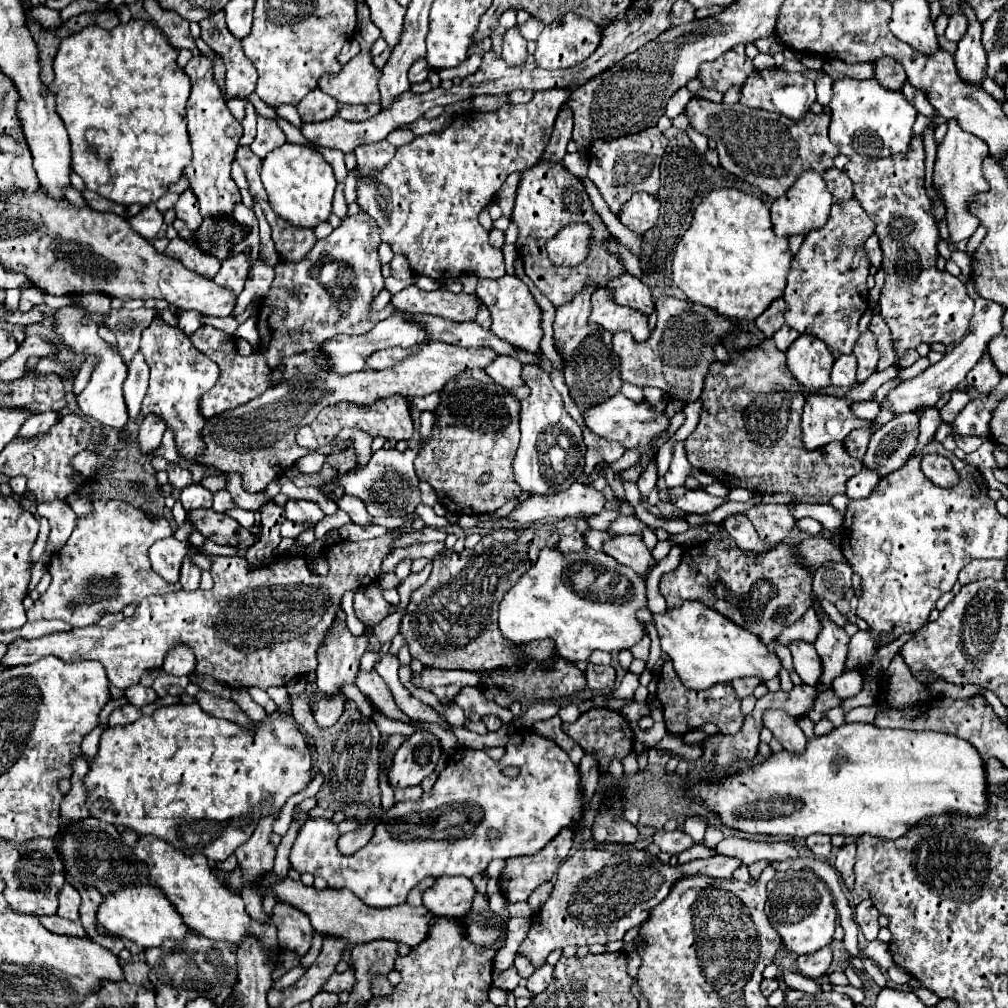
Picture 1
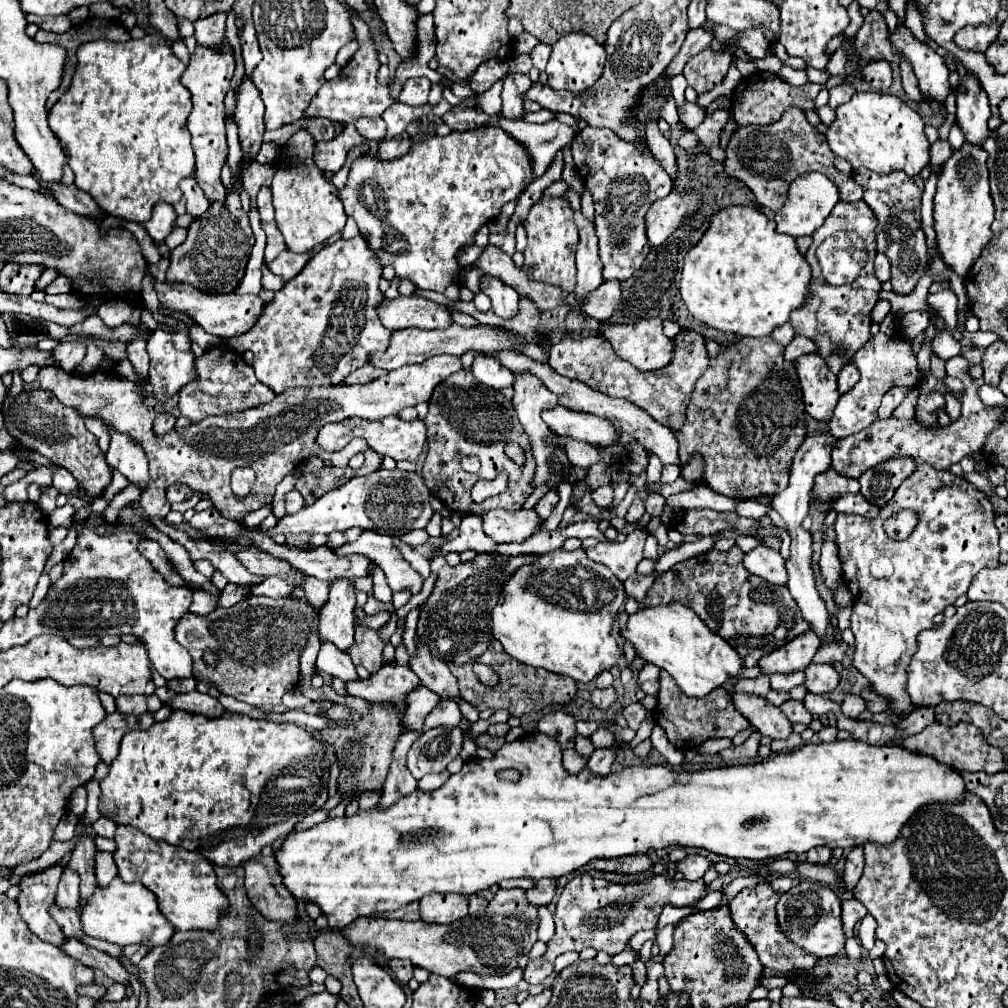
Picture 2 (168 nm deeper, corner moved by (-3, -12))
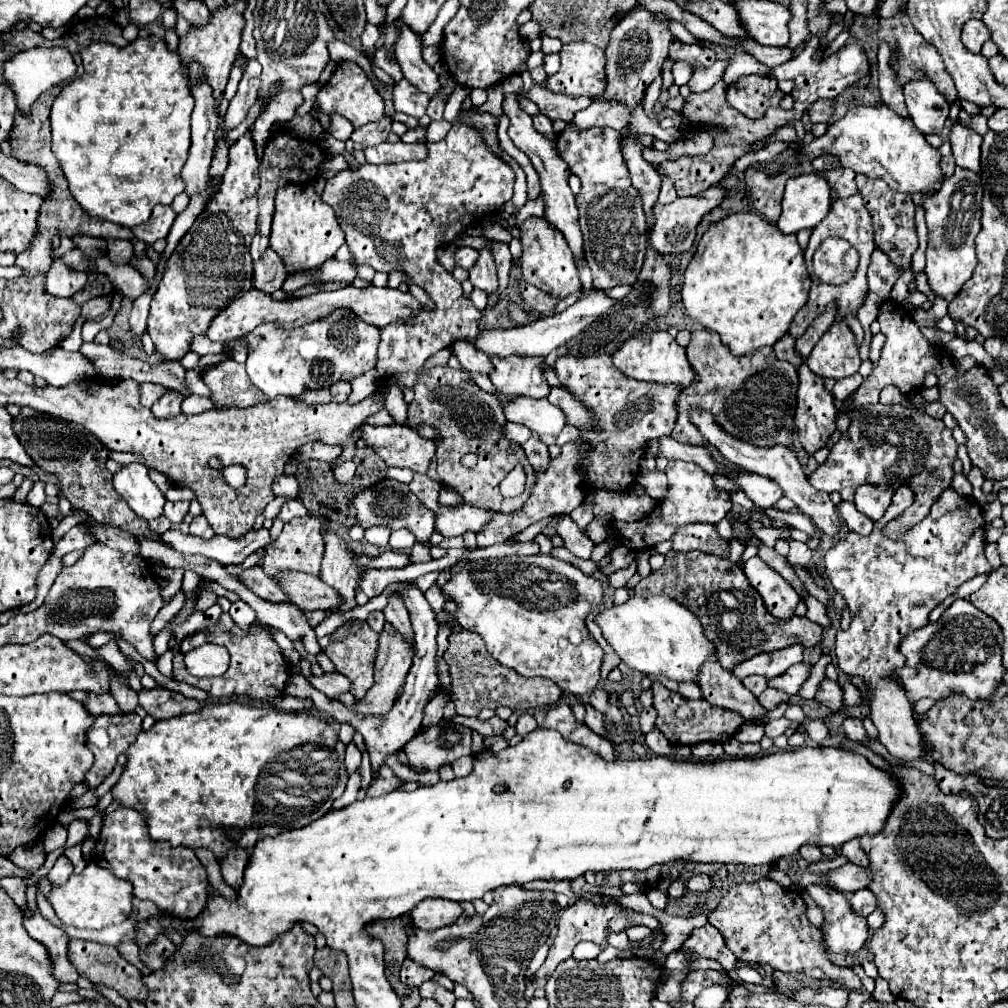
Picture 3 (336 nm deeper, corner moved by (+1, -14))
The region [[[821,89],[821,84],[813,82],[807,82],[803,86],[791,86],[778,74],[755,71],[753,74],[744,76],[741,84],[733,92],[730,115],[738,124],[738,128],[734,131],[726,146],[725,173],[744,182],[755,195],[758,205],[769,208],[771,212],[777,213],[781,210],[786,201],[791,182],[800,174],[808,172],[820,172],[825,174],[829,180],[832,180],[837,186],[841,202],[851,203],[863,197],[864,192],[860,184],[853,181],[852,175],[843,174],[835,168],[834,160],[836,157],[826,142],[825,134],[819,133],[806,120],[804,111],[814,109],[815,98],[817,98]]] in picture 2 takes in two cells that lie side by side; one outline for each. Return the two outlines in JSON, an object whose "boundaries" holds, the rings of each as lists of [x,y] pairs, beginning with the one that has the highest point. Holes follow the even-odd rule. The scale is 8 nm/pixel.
{"boundaries":[[[[755,71],[753,74],[744,76],[741,84],[735,88],[730,103],[730,115],[738,127],[773,124],[783,117],[785,110],[789,107],[796,107],[803,111],[814,109],[815,98],[821,89],[821,84],[813,82],[807,82],[803,86],[791,86],[778,74]]],[[[789,107],[778,122],[769,125],[740,126],[726,146],[725,173],[744,182],[758,202],[759,206],[779,212],[786,201],[791,182],[808,172],[820,172],[837,186],[840,201],[851,203],[862,199],[860,184],[853,181],[852,175],[843,174],[835,168],[835,155],[830,150],[825,134],[812,126],[803,110]]]]}

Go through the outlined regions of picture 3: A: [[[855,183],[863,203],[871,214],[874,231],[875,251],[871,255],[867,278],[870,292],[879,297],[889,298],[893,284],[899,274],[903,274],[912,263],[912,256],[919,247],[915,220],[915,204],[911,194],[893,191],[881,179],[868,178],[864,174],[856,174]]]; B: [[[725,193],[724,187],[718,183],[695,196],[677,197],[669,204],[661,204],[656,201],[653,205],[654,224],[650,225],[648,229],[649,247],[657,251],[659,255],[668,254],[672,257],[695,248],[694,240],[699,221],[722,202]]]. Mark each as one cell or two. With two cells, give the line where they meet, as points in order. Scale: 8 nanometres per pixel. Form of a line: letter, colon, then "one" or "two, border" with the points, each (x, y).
A: two, border (876, 247), (887, 256), (898, 274)
B: one

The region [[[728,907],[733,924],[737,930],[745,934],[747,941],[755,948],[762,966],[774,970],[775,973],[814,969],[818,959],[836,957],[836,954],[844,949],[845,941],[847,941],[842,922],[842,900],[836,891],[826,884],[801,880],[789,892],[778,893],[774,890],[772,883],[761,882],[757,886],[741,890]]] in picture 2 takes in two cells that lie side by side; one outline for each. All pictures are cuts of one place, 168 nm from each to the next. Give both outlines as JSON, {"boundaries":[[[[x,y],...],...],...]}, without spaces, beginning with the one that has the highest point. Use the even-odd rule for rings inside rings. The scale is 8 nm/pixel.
{"boundaries":[[[[801,880],[789,892],[780,893],[776,913],[784,936],[818,959],[834,958],[844,949],[847,937],[842,922],[842,900],[836,891],[826,884]]],[[[768,881],[741,890],[728,905],[732,922],[755,948],[757,957],[760,958],[764,968],[774,970],[775,973],[793,973],[798,969],[800,971],[814,969],[818,962],[817,956],[803,951],[800,946],[790,942],[778,925],[776,906],[779,898],[780,893],[774,890],[772,883]]]]}

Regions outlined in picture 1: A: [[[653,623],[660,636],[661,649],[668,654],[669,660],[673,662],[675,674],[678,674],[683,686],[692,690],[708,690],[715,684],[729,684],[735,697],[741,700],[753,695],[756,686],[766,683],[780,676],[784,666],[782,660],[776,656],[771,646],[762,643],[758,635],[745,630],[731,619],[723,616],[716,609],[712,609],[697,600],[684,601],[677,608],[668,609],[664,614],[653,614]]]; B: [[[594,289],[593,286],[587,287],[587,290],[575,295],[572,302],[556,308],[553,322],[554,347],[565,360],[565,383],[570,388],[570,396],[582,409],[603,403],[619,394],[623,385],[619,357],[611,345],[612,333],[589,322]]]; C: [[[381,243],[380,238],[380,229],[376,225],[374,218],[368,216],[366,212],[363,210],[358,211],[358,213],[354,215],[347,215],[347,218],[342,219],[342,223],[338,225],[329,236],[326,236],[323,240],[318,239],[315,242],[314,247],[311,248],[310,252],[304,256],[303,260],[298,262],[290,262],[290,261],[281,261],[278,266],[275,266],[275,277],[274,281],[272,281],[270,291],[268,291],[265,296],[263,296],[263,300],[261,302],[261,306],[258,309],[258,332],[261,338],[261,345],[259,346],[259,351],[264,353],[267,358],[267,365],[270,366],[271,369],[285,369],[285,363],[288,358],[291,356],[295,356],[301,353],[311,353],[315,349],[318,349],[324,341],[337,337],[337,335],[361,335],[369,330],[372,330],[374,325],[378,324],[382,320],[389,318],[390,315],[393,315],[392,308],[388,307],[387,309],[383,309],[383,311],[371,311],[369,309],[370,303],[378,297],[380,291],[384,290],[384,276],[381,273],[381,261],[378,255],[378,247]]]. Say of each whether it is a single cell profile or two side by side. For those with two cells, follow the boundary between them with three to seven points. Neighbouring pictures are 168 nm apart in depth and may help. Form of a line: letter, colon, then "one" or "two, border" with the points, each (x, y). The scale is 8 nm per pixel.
A: two, border (761, 682), (757, 677), (749, 676), (735, 678), (729, 684)
B: one
C: one

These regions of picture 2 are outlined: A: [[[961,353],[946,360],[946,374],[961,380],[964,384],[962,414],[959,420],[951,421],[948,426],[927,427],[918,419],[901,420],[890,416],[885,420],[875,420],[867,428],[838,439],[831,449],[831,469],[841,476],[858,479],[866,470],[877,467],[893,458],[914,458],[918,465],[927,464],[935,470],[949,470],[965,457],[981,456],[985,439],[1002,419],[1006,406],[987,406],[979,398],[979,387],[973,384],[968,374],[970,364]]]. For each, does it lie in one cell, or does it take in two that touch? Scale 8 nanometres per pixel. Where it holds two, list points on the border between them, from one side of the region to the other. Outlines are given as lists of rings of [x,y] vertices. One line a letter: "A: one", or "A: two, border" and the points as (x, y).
A: one

